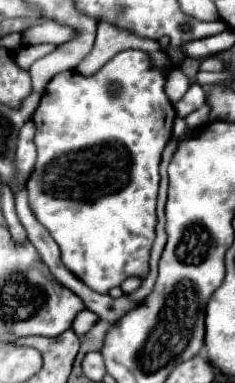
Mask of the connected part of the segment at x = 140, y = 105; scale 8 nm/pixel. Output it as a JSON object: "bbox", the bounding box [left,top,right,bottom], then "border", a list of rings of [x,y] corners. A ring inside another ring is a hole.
{"bbox":[27,50,175,294],"border":[[[123,50],[117,56],[113,56],[99,72],[95,72],[91,76],[83,76],[77,70],[57,74],[47,84],[47,90],[41,96],[39,108],[33,114],[33,122],[37,128],[37,134],[35,134],[37,164],[35,164],[31,176],[29,176],[29,182],[27,182],[31,210],[37,216],[37,220],[51,232],[53,240],[59,244],[63,264],[79,280],[83,280],[91,290],[95,290],[99,294],[107,294],[111,288],[121,286],[121,282],[129,276],[137,276],[143,280],[149,272],[149,254],[151,254],[151,246],[155,242],[155,226],[157,226],[155,204],[157,204],[157,190],[159,190],[159,162],[161,162],[161,152],[171,138],[171,128],[173,128],[173,120],[175,120],[173,104],[169,102],[169,98],[165,94],[165,82],[167,82],[167,74],[161,68],[153,66],[149,54],[145,54],[141,50]],[[111,84],[117,86],[117,92],[111,92]]]}

